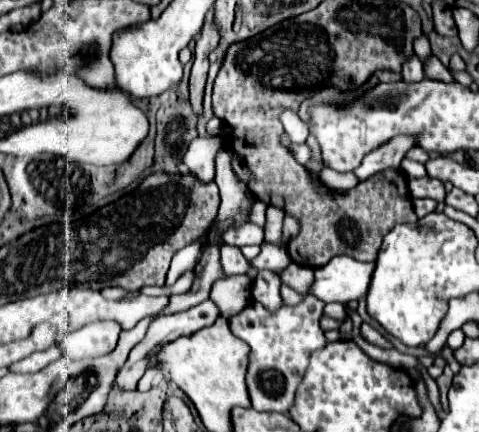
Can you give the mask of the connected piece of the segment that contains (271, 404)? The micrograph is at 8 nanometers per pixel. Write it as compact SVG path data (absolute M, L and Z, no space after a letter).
M306 295L298 305L282 305L272 313L262 303L250 301L238 315L230 317L232 333L250 347L246 387L256 411L288 411L308 367L308 357L326 343L324 331L320 329L324 305L326 303L314 295Z

